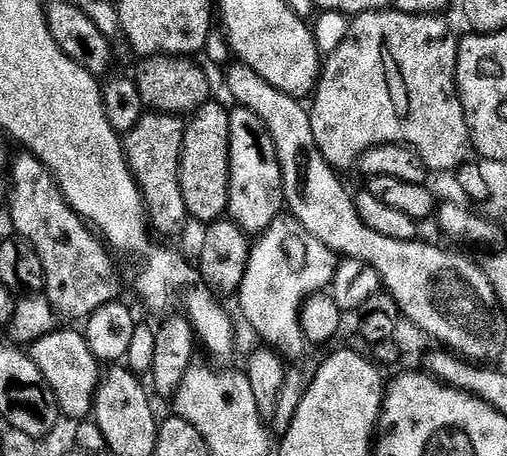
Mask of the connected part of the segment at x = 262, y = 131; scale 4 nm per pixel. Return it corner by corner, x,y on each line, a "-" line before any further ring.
230,111
230,205
228,215
247,236
257,237
266,231
284,211
282,174
276,149
268,129
256,113

